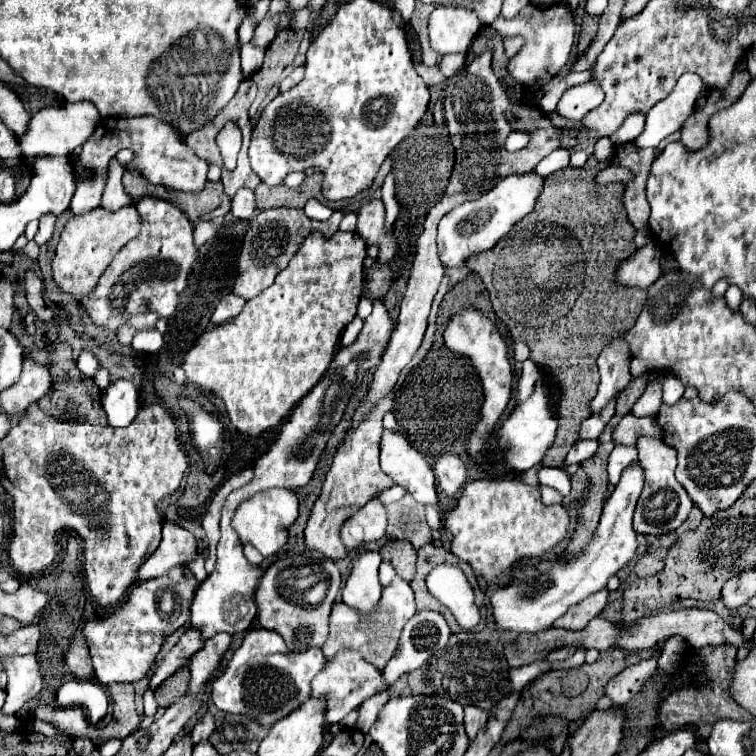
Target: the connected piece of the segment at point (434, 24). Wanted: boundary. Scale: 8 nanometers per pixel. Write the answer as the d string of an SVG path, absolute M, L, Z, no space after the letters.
M436 6L430 16L430 44L438 54L466 52L480 30L476 12L466 8Z

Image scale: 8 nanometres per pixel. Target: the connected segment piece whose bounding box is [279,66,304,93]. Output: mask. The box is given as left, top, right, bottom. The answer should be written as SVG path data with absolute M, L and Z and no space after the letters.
M296 67L292 73L286 77L280 84L280 92L286 92L298 84L304 77L304 67Z

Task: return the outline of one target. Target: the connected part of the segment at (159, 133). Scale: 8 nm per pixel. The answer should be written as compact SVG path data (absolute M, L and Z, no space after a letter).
M154 116L100 120L92 136L82 144L78 152L78 162L90 174L94 172L96 176L106 176L110 160L122 148L130 148L134 152L130 168L140 172L150 184L162 184L166 188L180 190L180 192L192 192L192 194L204 190L208 162L198 158L166 122L156 120Z

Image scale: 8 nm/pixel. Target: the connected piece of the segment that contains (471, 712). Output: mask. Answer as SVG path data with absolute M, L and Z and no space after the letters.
M466 706L466 708L464 708L464 712L466 712L464 726L466 726L468 738L470 738L470 740L474 740L474 738L476 738L476 734L478 734L478 730L486 726L486 722L488 722L490 714L488 714L486 710L482 710L482 708L476 708L476 706Z

